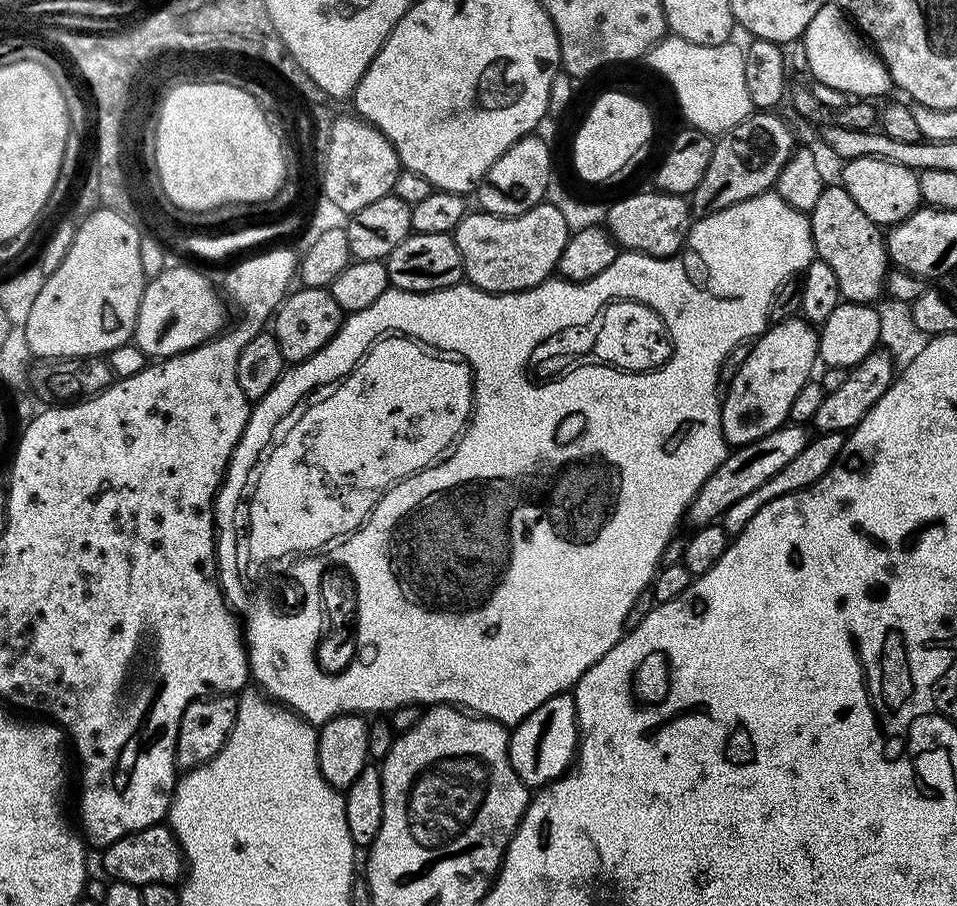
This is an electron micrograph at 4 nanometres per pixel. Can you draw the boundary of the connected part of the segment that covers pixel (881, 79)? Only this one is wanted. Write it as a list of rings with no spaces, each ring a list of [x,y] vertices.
[[[825,2],[822,10],[810,18],[810,26],[806,26],[802,37],[803,44],[804,60],[813,78],[836,92],[852,96],[848,98],[876,98],[872,96],[884,96],[888,88],[893,87],[892,75],[884,61],[865,43],[853,21],[834,2]]]

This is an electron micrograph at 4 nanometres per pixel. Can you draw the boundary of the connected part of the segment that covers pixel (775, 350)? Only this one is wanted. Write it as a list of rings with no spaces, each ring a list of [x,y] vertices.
[[[784,318],[761,332],[752,346],[740,369],[733,374],[720,405],[720,425],[725,440],[732,446],[766,438],[766,434],[789,423],[794,397],[813,379],[812,367],[818,364],[820,338],[817,329],[806,321]]]

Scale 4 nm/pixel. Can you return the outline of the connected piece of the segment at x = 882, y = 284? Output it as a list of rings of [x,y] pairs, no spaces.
[[[825,186],[810,214],[816,256],[823,264],[830,266],[836,288],[847,303],[875,305],[876,299],[885,295],[890,271],[885,233],[881,225],[862,214],[858,202],[850,198],[843,186],[835,187]]]

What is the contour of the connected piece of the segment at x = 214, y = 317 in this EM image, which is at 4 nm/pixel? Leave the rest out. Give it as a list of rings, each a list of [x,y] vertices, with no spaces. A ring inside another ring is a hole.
[[[165,267],[162,274],[151,277],[144,285],[134,343],[148,358],[177,356],[197,348],[224,331],[226,321],[223,303],[225,301],[217,285],[215,288],[202,273],[192,268]]]

